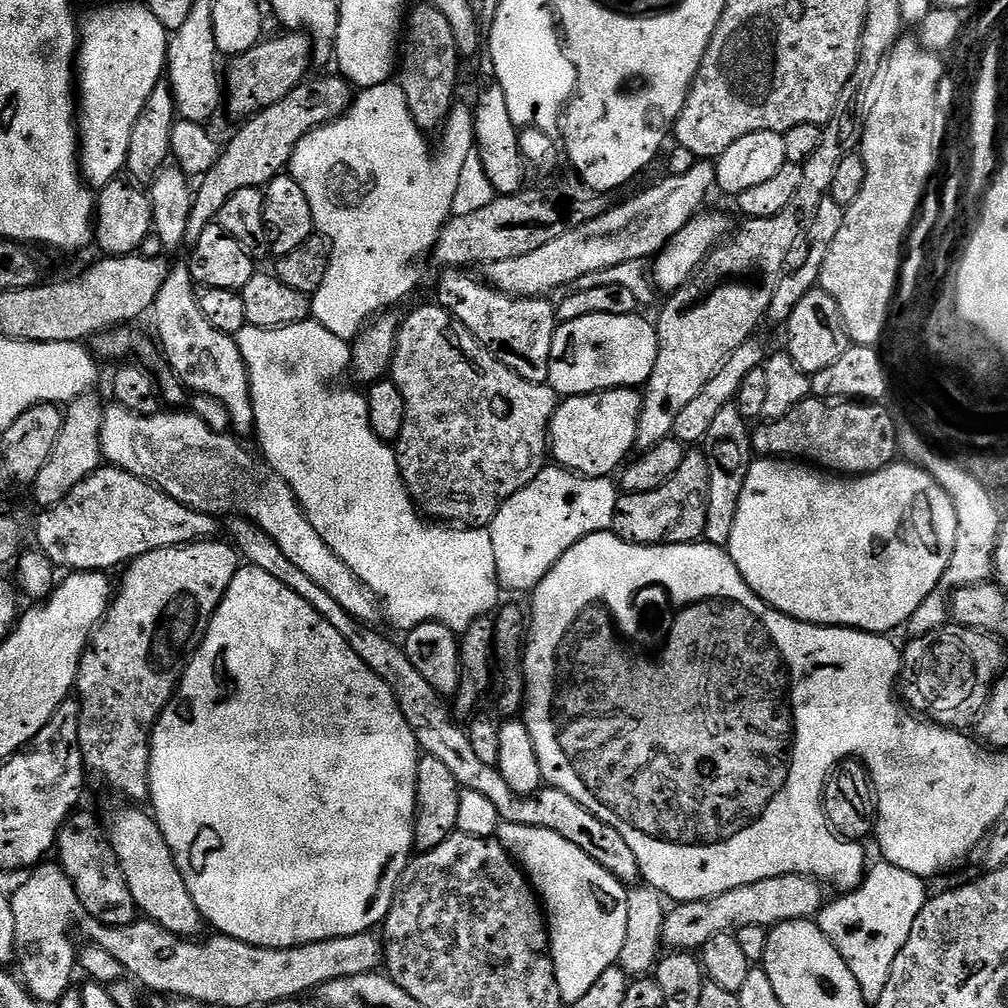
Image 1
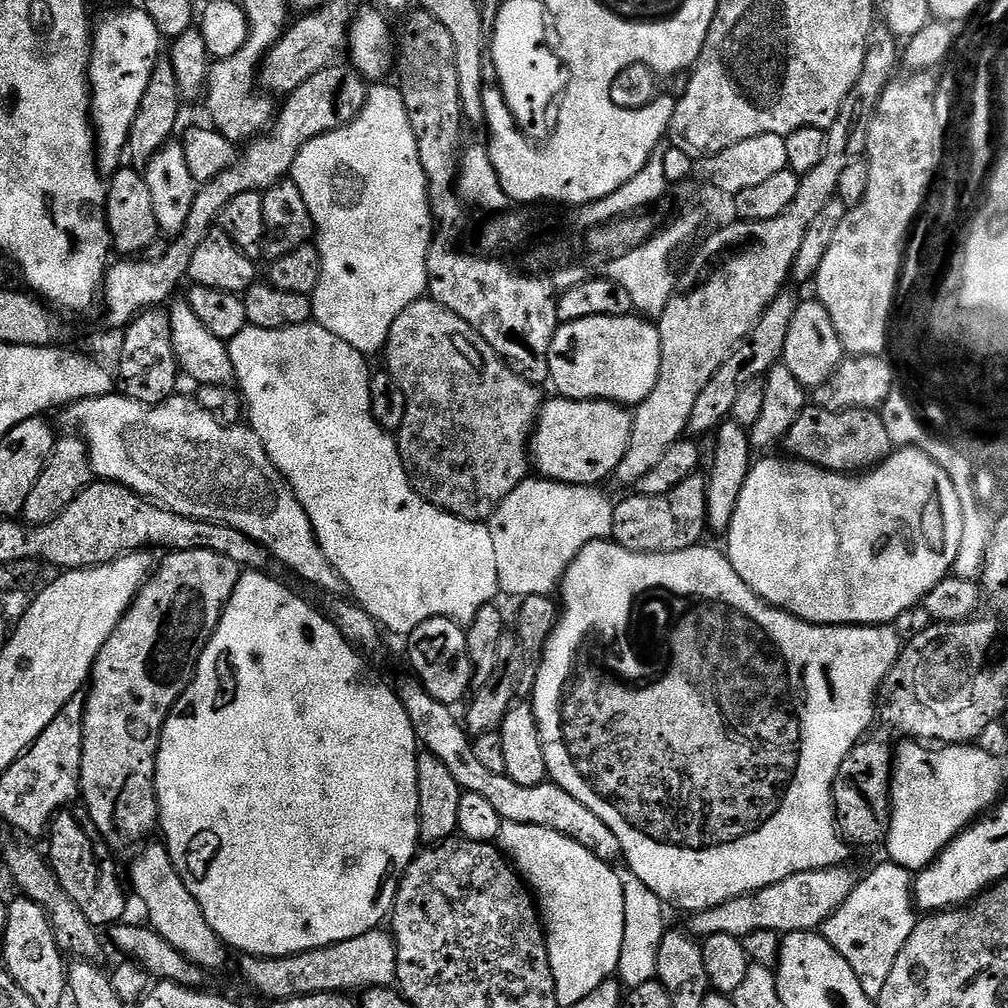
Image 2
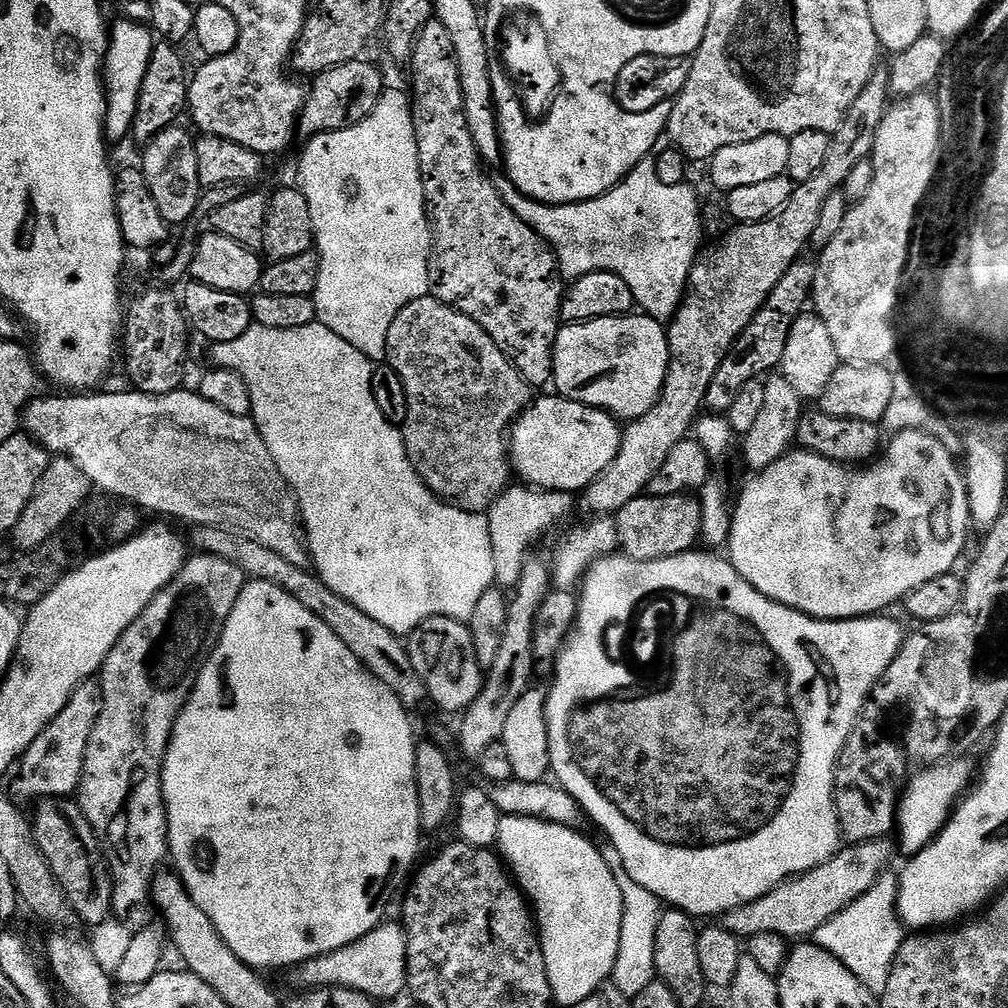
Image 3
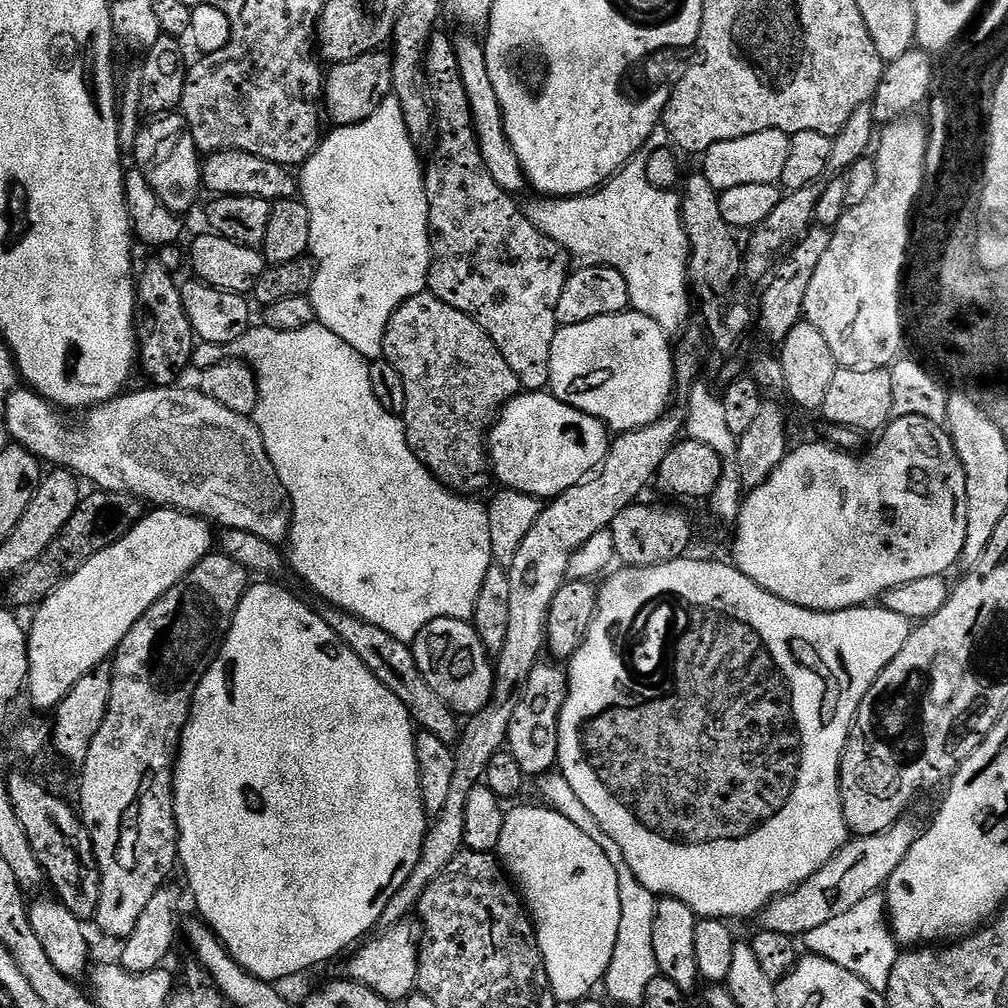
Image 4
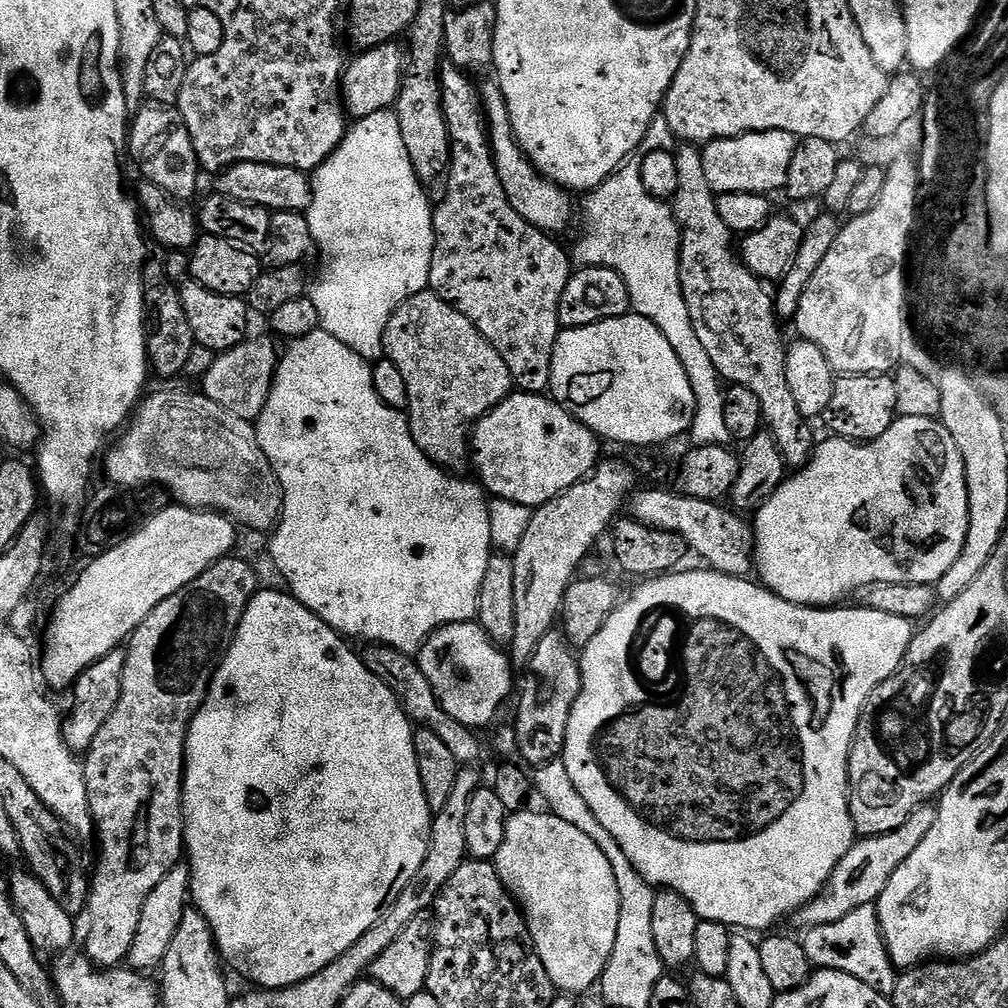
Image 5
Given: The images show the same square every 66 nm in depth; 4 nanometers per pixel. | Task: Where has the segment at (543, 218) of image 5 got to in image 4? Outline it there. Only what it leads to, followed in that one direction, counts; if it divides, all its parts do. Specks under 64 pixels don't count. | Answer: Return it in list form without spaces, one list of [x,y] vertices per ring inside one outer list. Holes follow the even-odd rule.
[[[464,34],[468,36],[456,36],[454,43],[456,46],[456,57],[458,58],[458,70],[462,74],[462,86],[466,86],[466,98],[470,102],[470,110],[472,111],[472,125],[476,131],[476,141],[478,142],[478,150],[482,150],[482,162],[486,162],[486,170],[490,170],[490,178],[494,178],[494,182],[498,182],[498,186],[502,186],[502,190],[509,194],[517,194],[523,188],[526,188],[524,171],[518,162],[518,154],[514,154],[514,150],[510,146],[510,142],[506,138],[506,126],[504,125],[504,115],[502,114],[502,106],[498,102],[498,93],[494,91],[494,82],[490,82],[490,70],[486,62],[486,54],[484,53],[484,45],[479,39],[475,40],[475,35]]]

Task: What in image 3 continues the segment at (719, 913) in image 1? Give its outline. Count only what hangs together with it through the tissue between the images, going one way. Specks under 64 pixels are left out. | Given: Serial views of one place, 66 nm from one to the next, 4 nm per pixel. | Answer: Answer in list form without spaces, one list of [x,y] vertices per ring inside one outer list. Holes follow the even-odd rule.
[[[887,839],[849,843],[829,860],[808,872],[801,872],[754,902],[746,902],[723,913],[722,927],[730,934],[747,938],[754,934],[782,934],[790,942],[815,937],[818,926],[826,926],[834,914],[846,910],[850,902],[862,898],[879,876],[885,875],[892,848]],[[844,848],[844,849],[843,849]],[[800,936],[800,937],[799,937]]]

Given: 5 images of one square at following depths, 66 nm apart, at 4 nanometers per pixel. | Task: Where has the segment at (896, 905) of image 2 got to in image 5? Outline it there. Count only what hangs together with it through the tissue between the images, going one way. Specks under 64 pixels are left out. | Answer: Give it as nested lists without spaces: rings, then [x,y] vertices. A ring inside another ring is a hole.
[[[875,904],[858,906],[858,910],[850,910],[850,914],[846,914],[846,918],[838,918],[838,922],[817,923],[815,927],[802,936],[806,958],[810,958],[813,966],[817,969],[833,968],[845,972],[866,982],[866,986],[878,990],[884,996],[891,997],[896,988],[898,969],[888,957]]]

